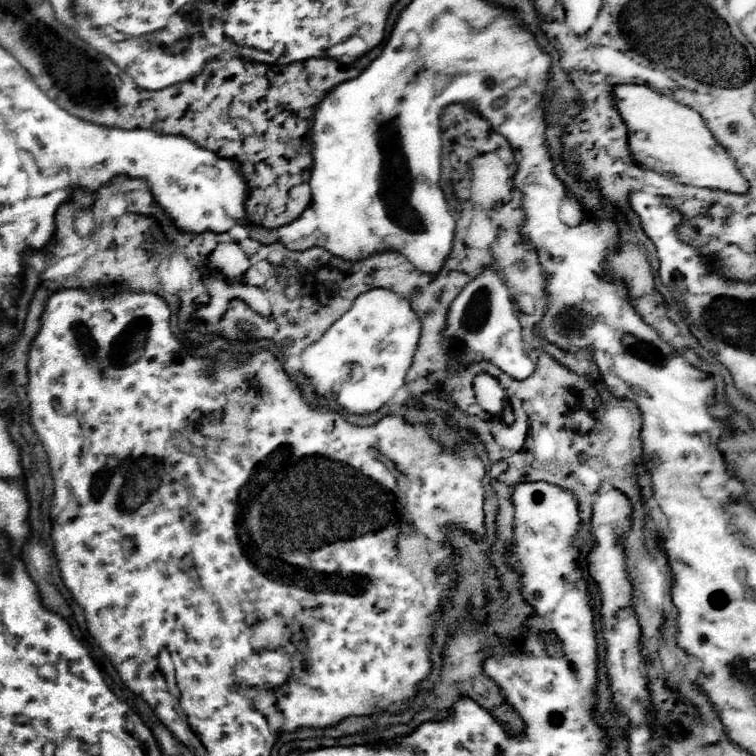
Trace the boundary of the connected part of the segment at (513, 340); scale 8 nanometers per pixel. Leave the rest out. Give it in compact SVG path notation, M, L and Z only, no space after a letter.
M487 267L477 279L473 279L451 303L441 339L445 351L453 351L449 355L451 367L467 367L477 361L491 361L511 379L525 379L535 369L533 361L525 353L521 325L515 315L511 295L501 275L497 275L491 267Z

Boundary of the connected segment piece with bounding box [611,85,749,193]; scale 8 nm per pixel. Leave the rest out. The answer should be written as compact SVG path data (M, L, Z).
M615 85L611 93L615 95L615 107L619 107L623 123L627 123L627 145L631 157L643 169L695 187L723 189L731 193L745 193L749 189L747 181L735 169L735 161L713 139L697 111L647 85Z

